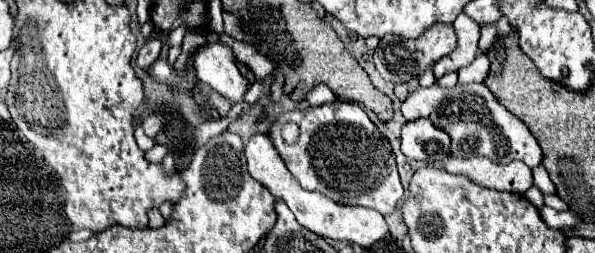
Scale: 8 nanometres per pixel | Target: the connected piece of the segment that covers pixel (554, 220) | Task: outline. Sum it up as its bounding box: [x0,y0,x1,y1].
[542,207,578,229]

